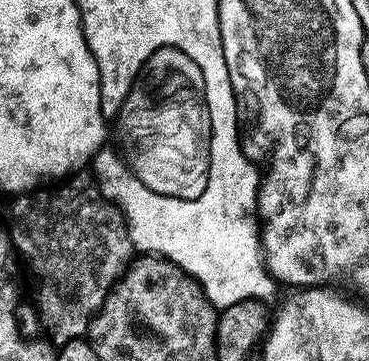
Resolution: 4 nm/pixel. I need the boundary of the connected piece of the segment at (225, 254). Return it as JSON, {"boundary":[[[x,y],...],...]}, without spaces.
{"boundary":[[[213,88],[213,94],[217,102],[211,110],[213,130],[221,132],[223,146],[219,146],[219,138],[213,140],[211,194],[203,194],[203,202],[171,202],[150,189],[131,190],[129,181],[124,181],[113,198],[127,215],[136,251],[168,258],[199,283],[212,306],[222,308],[246,298],[268,300],[274,296],[277,282],[267,269],[257,213],[261,170],[243,155],[237,119],[225,114],[227,94],[219,88]]]}

